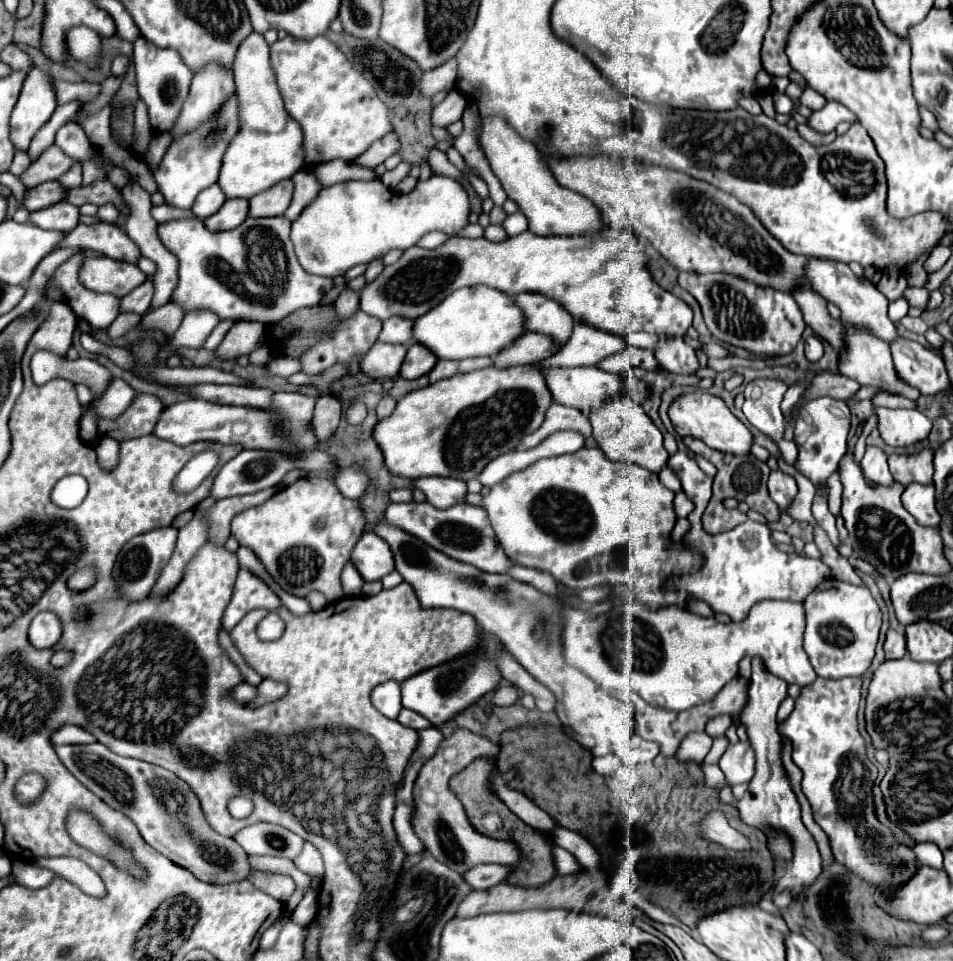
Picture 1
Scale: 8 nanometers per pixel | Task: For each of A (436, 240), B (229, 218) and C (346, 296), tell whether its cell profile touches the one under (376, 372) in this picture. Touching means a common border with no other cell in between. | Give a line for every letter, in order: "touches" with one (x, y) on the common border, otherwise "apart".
A: apart
B: apart
C: apart

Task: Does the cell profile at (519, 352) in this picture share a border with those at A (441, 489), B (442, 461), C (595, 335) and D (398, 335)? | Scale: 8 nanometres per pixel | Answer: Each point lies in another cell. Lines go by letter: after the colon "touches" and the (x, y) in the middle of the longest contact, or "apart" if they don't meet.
A: apart
B: touches (514, 365)
C: touches (549, 357)
D: apart

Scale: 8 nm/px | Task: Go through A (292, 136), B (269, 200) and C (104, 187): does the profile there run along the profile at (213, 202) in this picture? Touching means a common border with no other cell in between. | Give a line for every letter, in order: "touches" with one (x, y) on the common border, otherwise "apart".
A: touches (222, 190)
B: apart
C: apart

